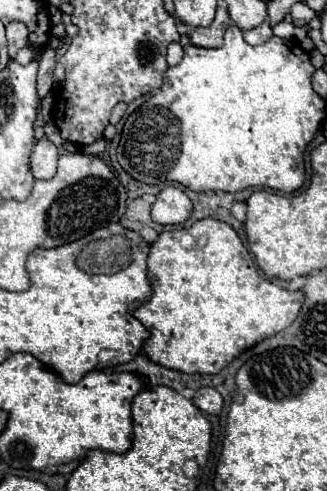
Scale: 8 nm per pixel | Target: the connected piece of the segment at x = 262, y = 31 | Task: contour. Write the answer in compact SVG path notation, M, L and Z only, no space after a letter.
M267 21L261 23L259 27L253 27L253 29L249 29L249 31L243 31L243 37L245 37L245 41L247 41L249 45L261 45L261 43L265 43L271 35L273 35L273 33L271 33L271 25L269 25Z

